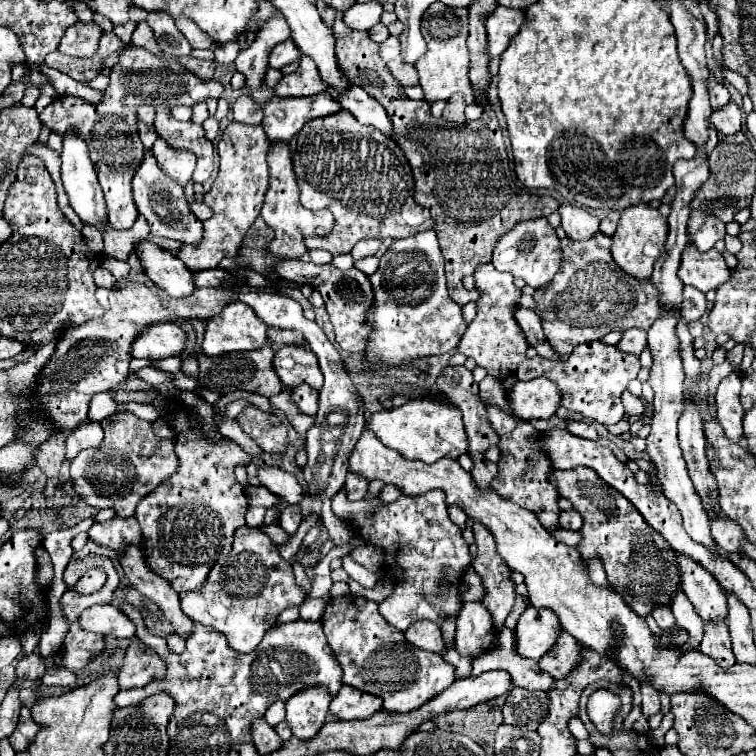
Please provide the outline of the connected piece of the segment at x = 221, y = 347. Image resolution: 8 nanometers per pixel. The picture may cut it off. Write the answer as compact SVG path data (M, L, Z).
M229 303L207 323L203 353L217 357L231 351L251 351L267 343L267 325L245 303Z

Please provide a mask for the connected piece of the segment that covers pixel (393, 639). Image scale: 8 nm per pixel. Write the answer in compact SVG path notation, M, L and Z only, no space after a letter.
M345 595L329 599L321 623L327 643L343 667L343 683L381 697L385 711L407 713L419 709L455 681L453 665L445 663L437 653L401 641L399 631L381 617L377 603L365 597Z

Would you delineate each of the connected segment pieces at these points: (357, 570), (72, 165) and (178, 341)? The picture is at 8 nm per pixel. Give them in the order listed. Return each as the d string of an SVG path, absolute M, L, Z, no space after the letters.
M343 557L343 569L349 573L349 577L353 577L357 583L361 583L363 587L367 587L367 589L371 589L371 587L375 587L377 585L377 575L375 573L371 573L369 569L365 569L363 565L359 565L359 563L355 563L351 557Z
M69 131L69 135L63 135L61 159L63 159L61 179L63 179L63 187L67 191L71 207L77 211L77 215L81 217L83 223L91 223L95 227L101 227L101 223L107 219L105 199L103 199L101 185L97 181L97 173L95 173L93 163L89 159L89 147L87 147L85 139L81 139L81 135L77 135L77 131Z
M155 323L145 327L141 335L133 341L131 357L143 359L165 359L165 357L179 357L183 353L185 331L175 323Z

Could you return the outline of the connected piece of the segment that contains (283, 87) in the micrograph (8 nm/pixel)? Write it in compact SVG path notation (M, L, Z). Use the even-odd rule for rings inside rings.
M307 55L301 57L299 69L283 75L281 81L273 87L275 95L285 95L285 97L297 97L297 95L317 95L325 91L325 83L321 81L319 73L315 73L315 63Z

